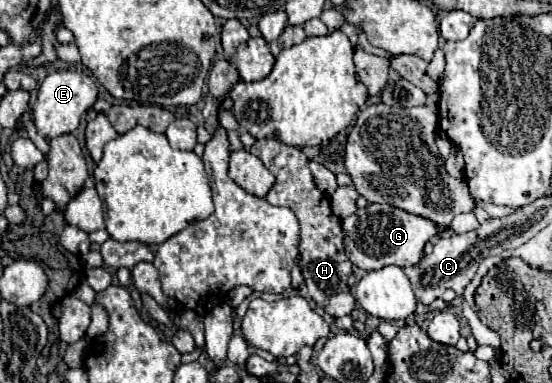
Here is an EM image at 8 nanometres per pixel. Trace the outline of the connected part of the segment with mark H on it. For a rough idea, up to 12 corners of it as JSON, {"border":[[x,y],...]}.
{"border":[[256,141],[276,183],[266,201],[298,217],[310,297],[334,319],[350,315],[352,263],[330,199],[308,157]]}

